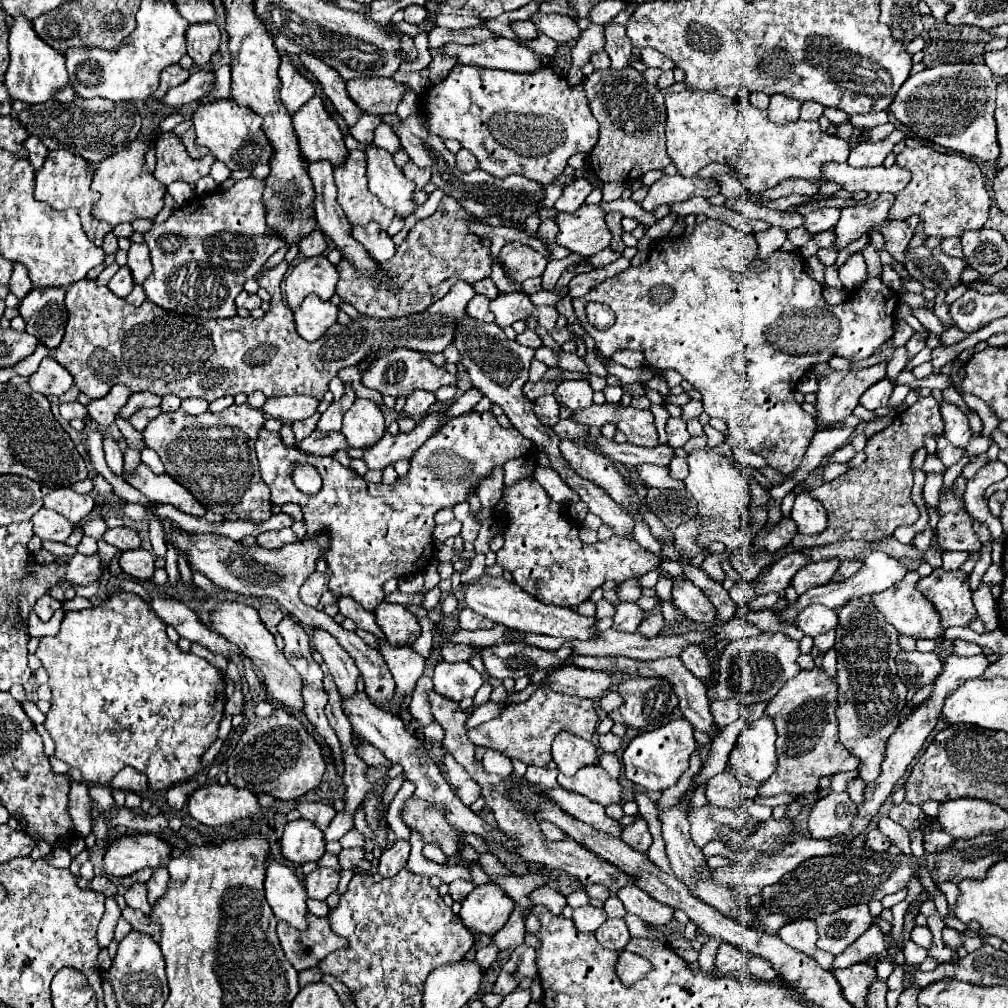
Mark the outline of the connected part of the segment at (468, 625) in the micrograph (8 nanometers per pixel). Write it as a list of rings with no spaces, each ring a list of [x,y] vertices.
[[[463,608],[459,612],[459,626],[463,630],[481,630],[481,628],[493,628],[495,624],[493,624],[493,620],[473,612],[471,608]]]

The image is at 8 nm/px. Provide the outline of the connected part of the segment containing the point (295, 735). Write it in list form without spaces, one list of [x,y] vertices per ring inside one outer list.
[[[275,710],[269,718],[255,718],[245,732],[241,734],[239,742],[235,748],[231,748],[229,756],[227,756],[227,778],[229,784],[237,786],[237,788],[245,788],[253,794],[261,794],[267,792],[277,800],[295,800],[303,794],[307,794],[309,790],[317,788],[321,782],[321,776],[325,772],[325,760],[321,756],[321,748],[319,744],[307,734],[307,730],[303,728],[303,724],[291,716],[285,710]]]

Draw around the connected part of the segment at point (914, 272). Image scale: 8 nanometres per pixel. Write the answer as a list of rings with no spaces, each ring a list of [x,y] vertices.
[[[919,246],[905,252],[907,272],[925,288],[947,290],[961,284],[961,272],[965,266],[965,260],[951,258],[941,248],[929,250],[927,246]]]

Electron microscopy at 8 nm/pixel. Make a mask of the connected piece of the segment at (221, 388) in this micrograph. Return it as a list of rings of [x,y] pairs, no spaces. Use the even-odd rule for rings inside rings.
[[[283,260],[275,268],[269,268],[259,274],[259,286],[267,288],[267,292],[271,295],[270,310],[259,320],[239,318],[239,316],[223,318],[223,320],[185,316],[185,314],[167,312],[149,300],[145,300],[143,306],[135,308],[127,304],[123,298],[113,296],[113,292],[109,292],[107,286],[99,288],[95,280],[81,280],[77,284],[71,284],[65,294],[65,308],[69,314],[69,322],[65,328],[63,342],[55,350],[55,360],[69,370],[79,390],[91,400],[103,398],[115,384],[125,384],[127,388],[131,388],[131,392],[149,390],[159,396],[163,394],[177,394],[179,398],[197,396],[197,398],[205,398],[207,402],[213,402],[223,396],[235,396],[241,392],[251,394],[255,390],[261,390],[267,398],[305,394],[317,400],[323,400],[329,380],[335,378],[341,368],[357,366],[361,364],[361,360],[369,360],[373,352],[389,352],[397,348],[409,348],[423,354],[443,352],[453,342],[457,324],[461,322],[461,316],[465,316],[467,302],[475,296],[473,286],[465,282],[457,282],[445,298],[431,304],[425,312],[417,312],[417,316],[405,316],[405,318],[393,318],[393,320],[359,316],[351,324],[333,324],[333,328],[329,328],[329,332],[315,342],[305,342],[301,336],[297,336],[293,328],[291,310],[285,306],[279,288],[281,278],[287,272],[287,266],[289,266],[287,260]]]

